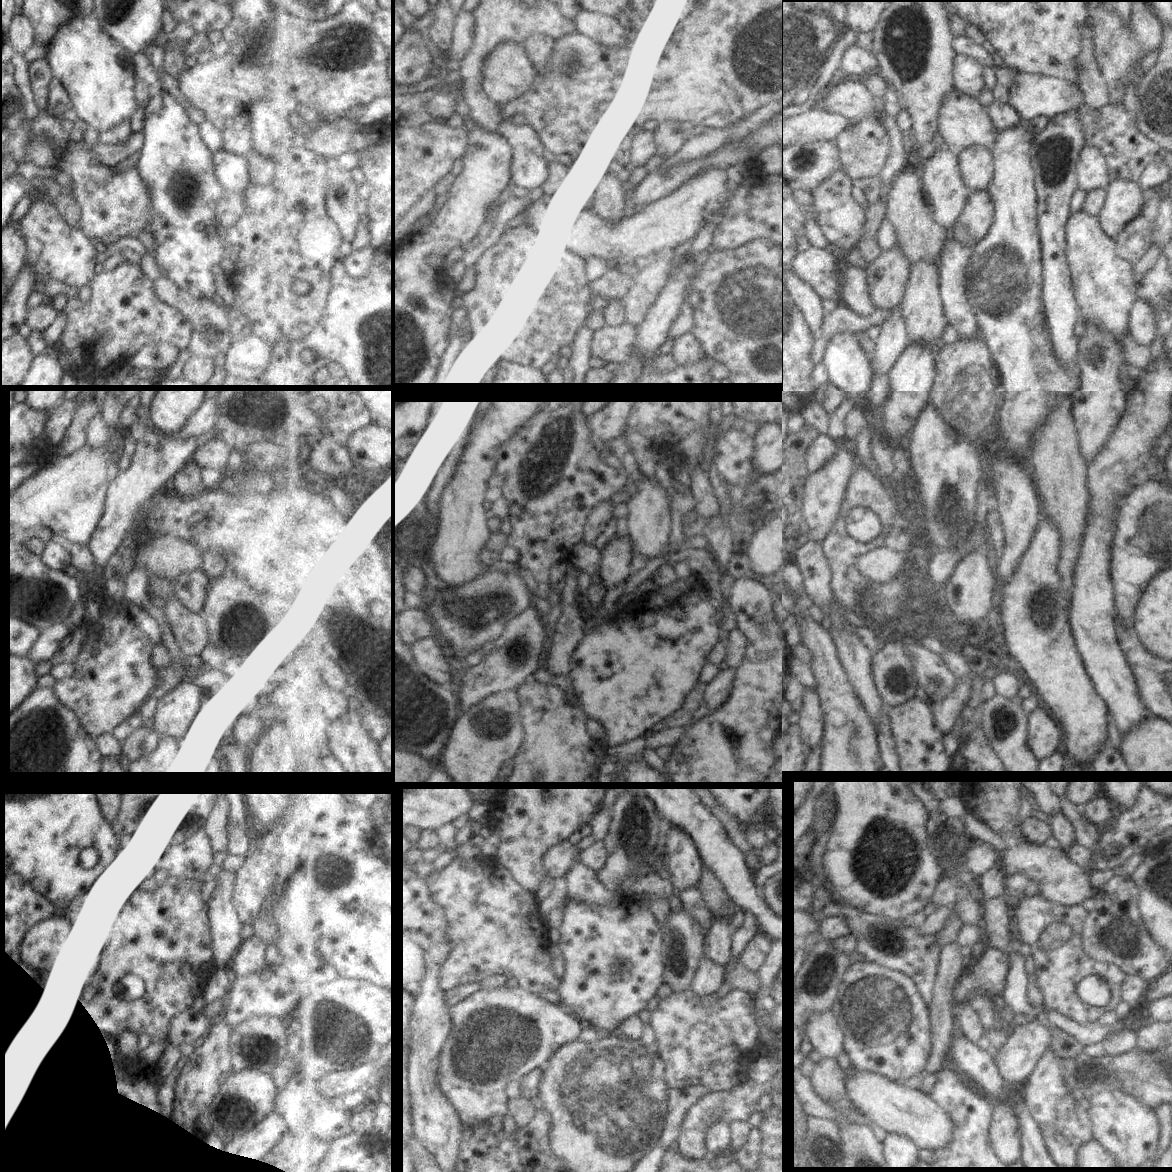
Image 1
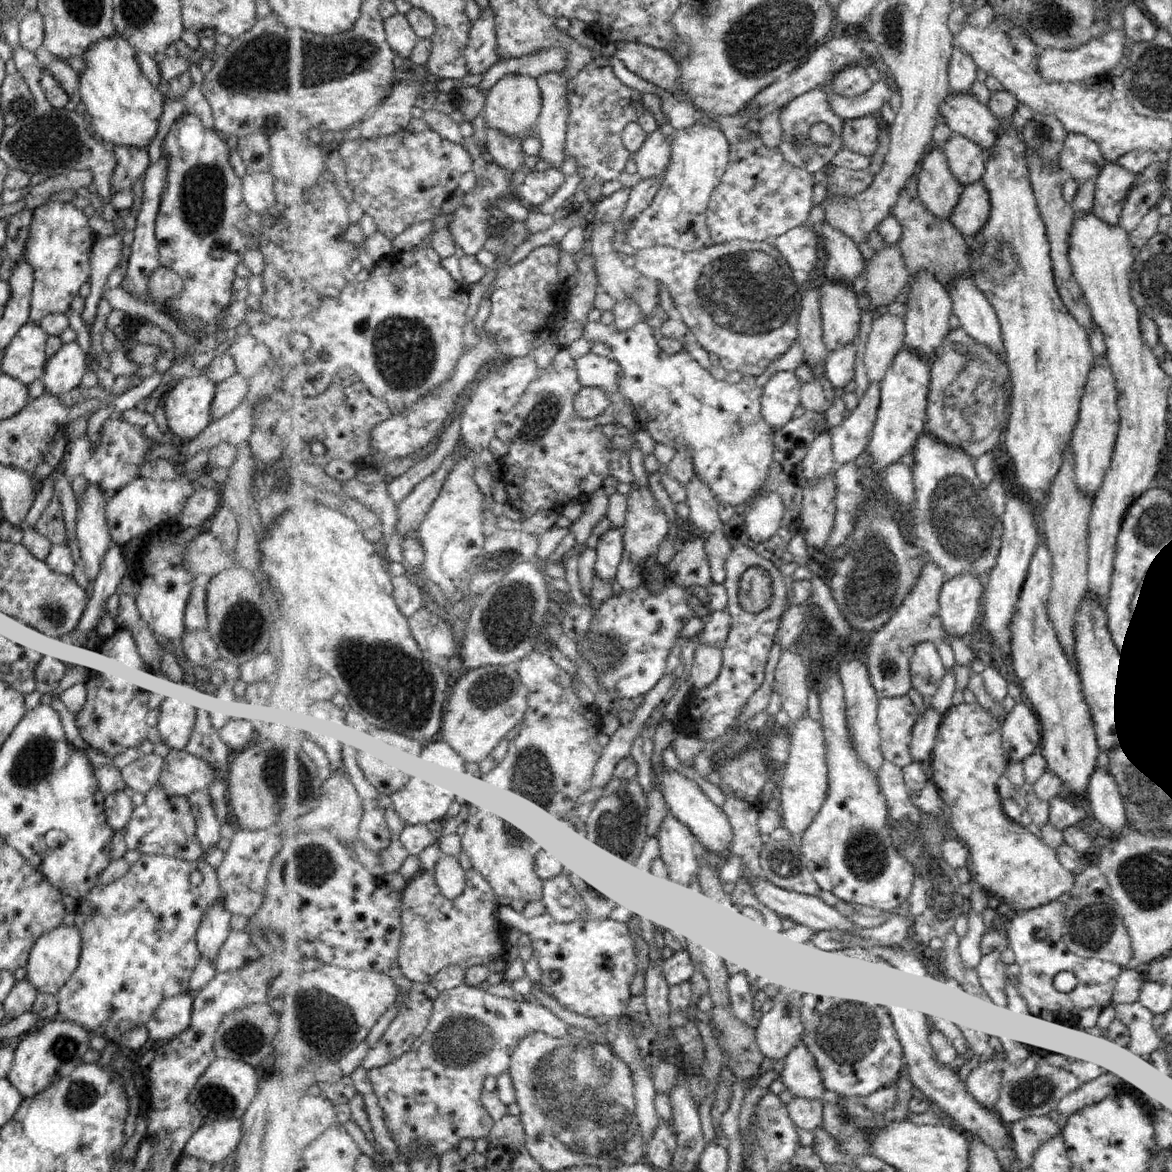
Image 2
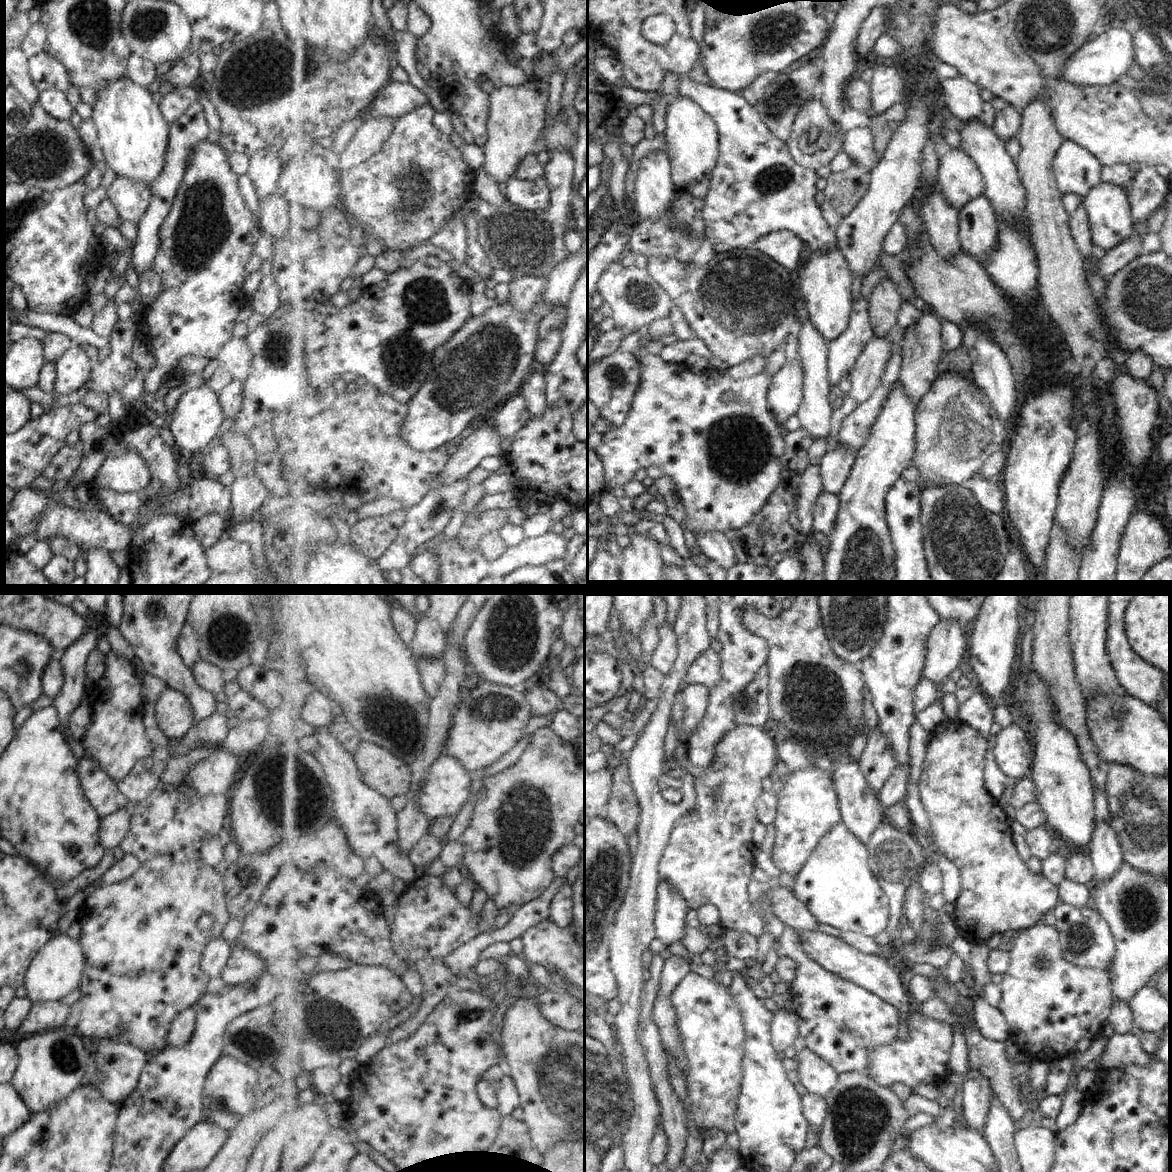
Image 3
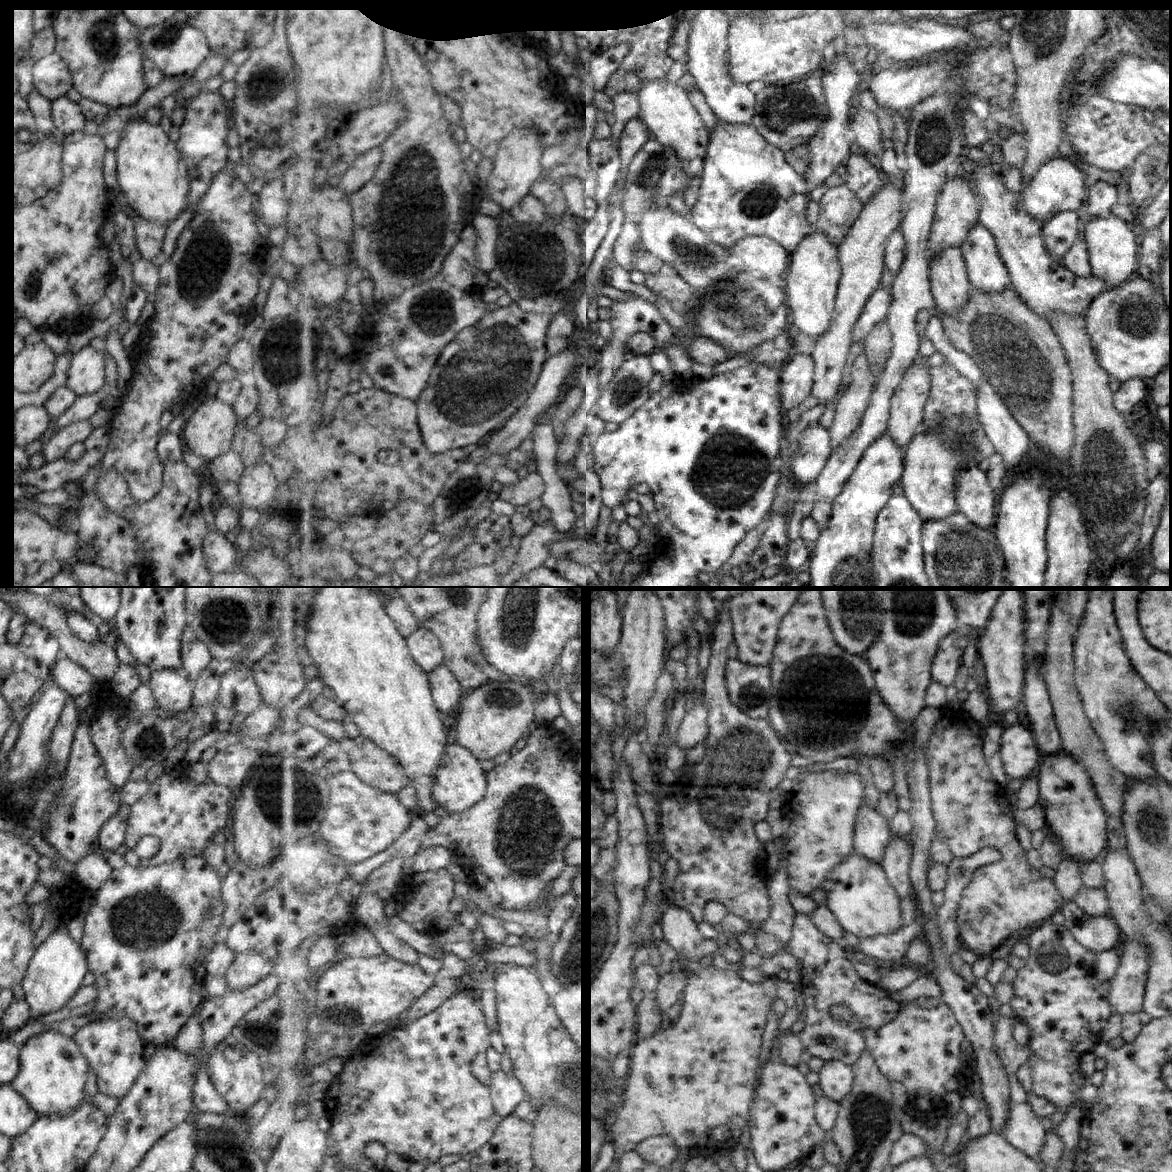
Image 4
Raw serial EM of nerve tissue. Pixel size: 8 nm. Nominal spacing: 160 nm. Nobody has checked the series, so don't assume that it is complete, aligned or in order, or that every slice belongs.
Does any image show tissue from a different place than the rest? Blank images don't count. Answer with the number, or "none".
none

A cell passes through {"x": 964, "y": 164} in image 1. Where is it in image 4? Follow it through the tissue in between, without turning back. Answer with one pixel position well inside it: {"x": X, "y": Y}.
{"x": 957, "y": 212}

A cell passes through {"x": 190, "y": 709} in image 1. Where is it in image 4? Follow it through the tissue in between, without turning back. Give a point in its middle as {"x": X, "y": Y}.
{"x": 172, "y": 691}

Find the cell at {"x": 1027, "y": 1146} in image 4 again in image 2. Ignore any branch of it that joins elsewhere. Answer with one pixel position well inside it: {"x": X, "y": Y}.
{"x": 1052, "y": 1164}

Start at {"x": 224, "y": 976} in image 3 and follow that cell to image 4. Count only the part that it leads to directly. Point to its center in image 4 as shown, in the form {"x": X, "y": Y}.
{"x": 248, "y": 968}

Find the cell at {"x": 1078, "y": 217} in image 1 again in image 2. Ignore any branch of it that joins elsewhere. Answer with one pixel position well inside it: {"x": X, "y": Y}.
{"x": 1101, "y": 254}

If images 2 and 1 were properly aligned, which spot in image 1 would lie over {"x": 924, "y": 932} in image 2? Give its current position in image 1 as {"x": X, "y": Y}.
{"x": 936, "y": 945}

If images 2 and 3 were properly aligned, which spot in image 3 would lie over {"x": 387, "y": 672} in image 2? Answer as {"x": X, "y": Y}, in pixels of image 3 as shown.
{"x": 379, "y": 690}

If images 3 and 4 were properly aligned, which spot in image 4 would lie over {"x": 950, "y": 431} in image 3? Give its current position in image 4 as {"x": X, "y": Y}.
{"x": 944, "y": 448}

